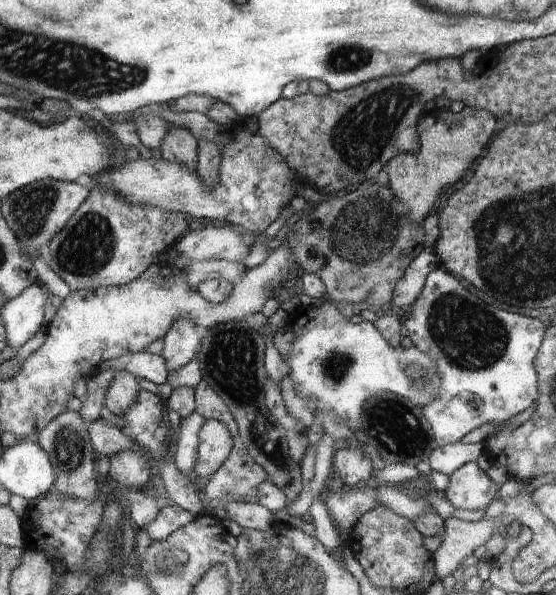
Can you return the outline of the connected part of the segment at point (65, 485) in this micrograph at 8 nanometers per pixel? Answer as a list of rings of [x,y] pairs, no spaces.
[[[79,411],[61,413],[41,433],[38,433],[34,440],[47,452],[55,471],[55,483],[49,491],[59,491],[77,499],[81,497],[83,501],[93,501],[93,497],[97,497],[98,456],[91,445],[88,424],[83,421]]]

